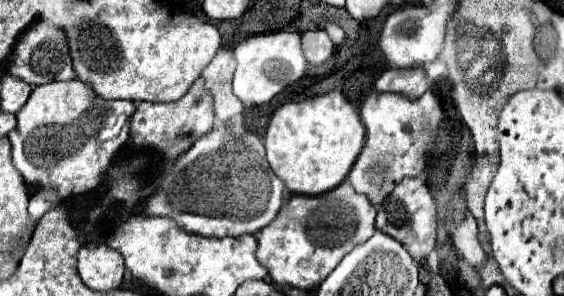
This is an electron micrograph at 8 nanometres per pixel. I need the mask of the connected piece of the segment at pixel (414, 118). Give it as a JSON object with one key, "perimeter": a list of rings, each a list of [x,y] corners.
{"perimeter":[[[372,90],[360,108],[360,118],[366,128],[366,144],[348,174],[354,190],[366,194],[372,204],[380,204],[390,194],[390,186],[396,186],[406,176],[418,176],[426,168],[426,144],[430,142],[430,132],[438,126],[442,116],[440,100],[432,92],[426,92],[418,100],[410,100],[402,94],[380,94]]]}

